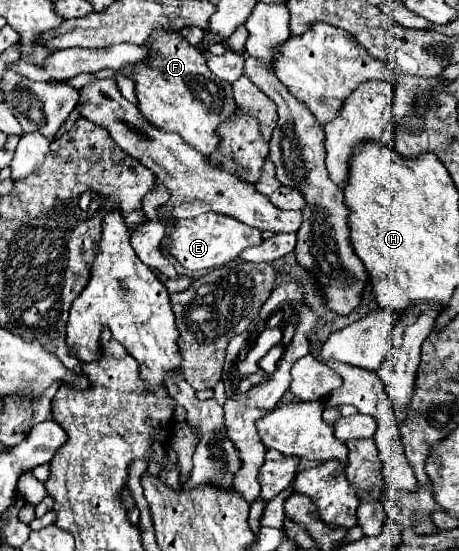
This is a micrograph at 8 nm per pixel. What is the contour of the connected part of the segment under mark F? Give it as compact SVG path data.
M156 31L146 45L152 49L146 63L136 65L134 83L138 95L138 109L150 125L166 133L178 133L188 145L192 145L204 157L218 151L220 135L218 127L236 115L236 101L232 83L220 81L206 65L204 53L188 45L178 33Z

